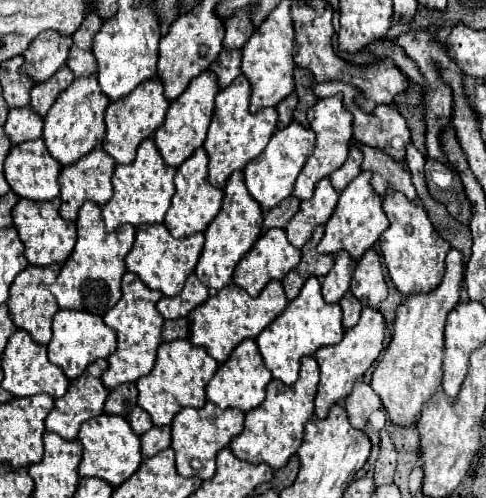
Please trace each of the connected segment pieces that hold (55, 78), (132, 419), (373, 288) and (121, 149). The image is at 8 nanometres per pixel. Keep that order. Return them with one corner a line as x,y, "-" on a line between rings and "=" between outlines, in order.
63,66
57,74
53,74
47,82
33,86
31,90
31,106
37,114
45,116
49,112
49,108
53,106
53,102
57,100
57,96
67,90
67,86
71,86
73,82
73,74
67,66
=
137,406
137,408
127,416
127,422
129,422
129,426
133,428
133,432
135,432
137,436
145,434
145,432
153,426
149,414
147,414
143,408
139,408
139,406
=
371,248
363,254
363,258
355,266
355,274
351,280
351,292
365,306
377,306
387,298
387,284
383,278
383,268
377,252
=
151,78
143,84
139,84
127,98
121,98
117,102
111,102
105,112
105,140
101,148
117,162
117,164
129,164
135,160
137,146
151,138
155,130
163,124
165,114
169,108
169,100
163,96
163,84
157,78

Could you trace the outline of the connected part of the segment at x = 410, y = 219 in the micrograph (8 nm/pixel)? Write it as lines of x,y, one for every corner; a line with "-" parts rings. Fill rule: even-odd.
393,188
387,190
383,198
383,210
391,226
381,234
379,246
395,288
403,296
409,296
413,292
431,292
445,274
445,256
451,250
451,244
435,232
421,204
411,202
407,196
399,194

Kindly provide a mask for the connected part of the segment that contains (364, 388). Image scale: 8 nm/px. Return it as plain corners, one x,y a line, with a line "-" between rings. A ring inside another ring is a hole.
361,380
355,382
353,392
345,400
345,410
347,410
349,422
357,430
363,430
367,420
369,420
369,416
371,416
371,412
379,410
381,406
383,406
381,398
375,394
375,390
369,384
361,382

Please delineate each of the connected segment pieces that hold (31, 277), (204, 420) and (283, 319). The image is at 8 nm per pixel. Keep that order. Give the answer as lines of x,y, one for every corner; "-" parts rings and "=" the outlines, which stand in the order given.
51,264
51,266
27,266
11,284
11,296
7,300
9,306
9,316
13,320
13,324
25,332
29,332
29,336
37,342
37,344
47,344
51,338
51,320
53,314
59,310
55,296
49,292
49,286
55,282
57,274
59,274
61,266
59,264
=
207,402
203,408
183,408
171,422
171,448
175,450
175,466
177,472
181,476
197,476
201,480
209,480
215,474
215,456
221,448
227,448
231,438
237,436
243,430
243,420
245,420
245,412
237,410
237,408
227,408
221,410
215,404
=
307,278
299,296
287,304
287,308
277,316
257,338
257,348
263,356
265,366
271,370
275,380
285,384
295,384
299,376
299,364
303,356
313,356
319,348
341,342
343,324
339,304
327,304
321,298
321,284
317,278

